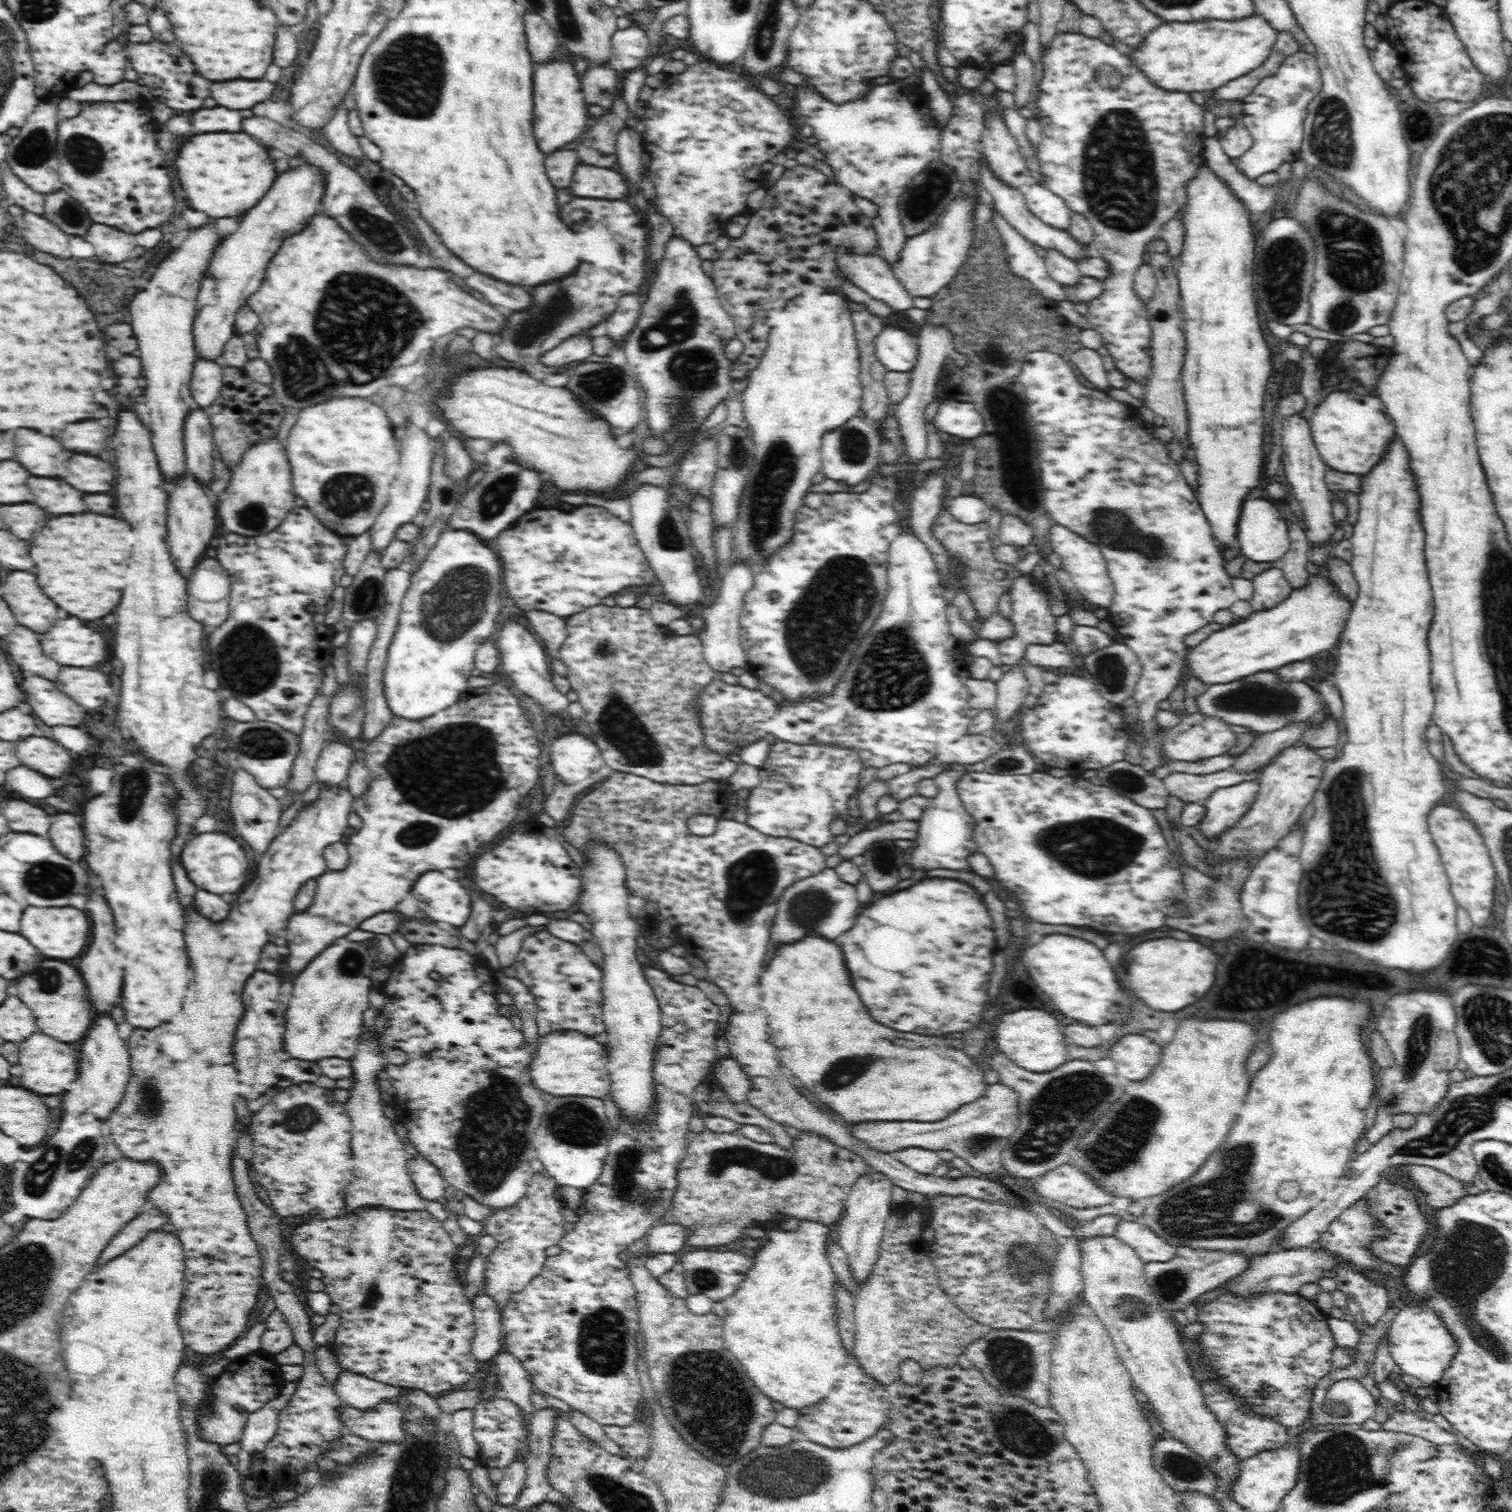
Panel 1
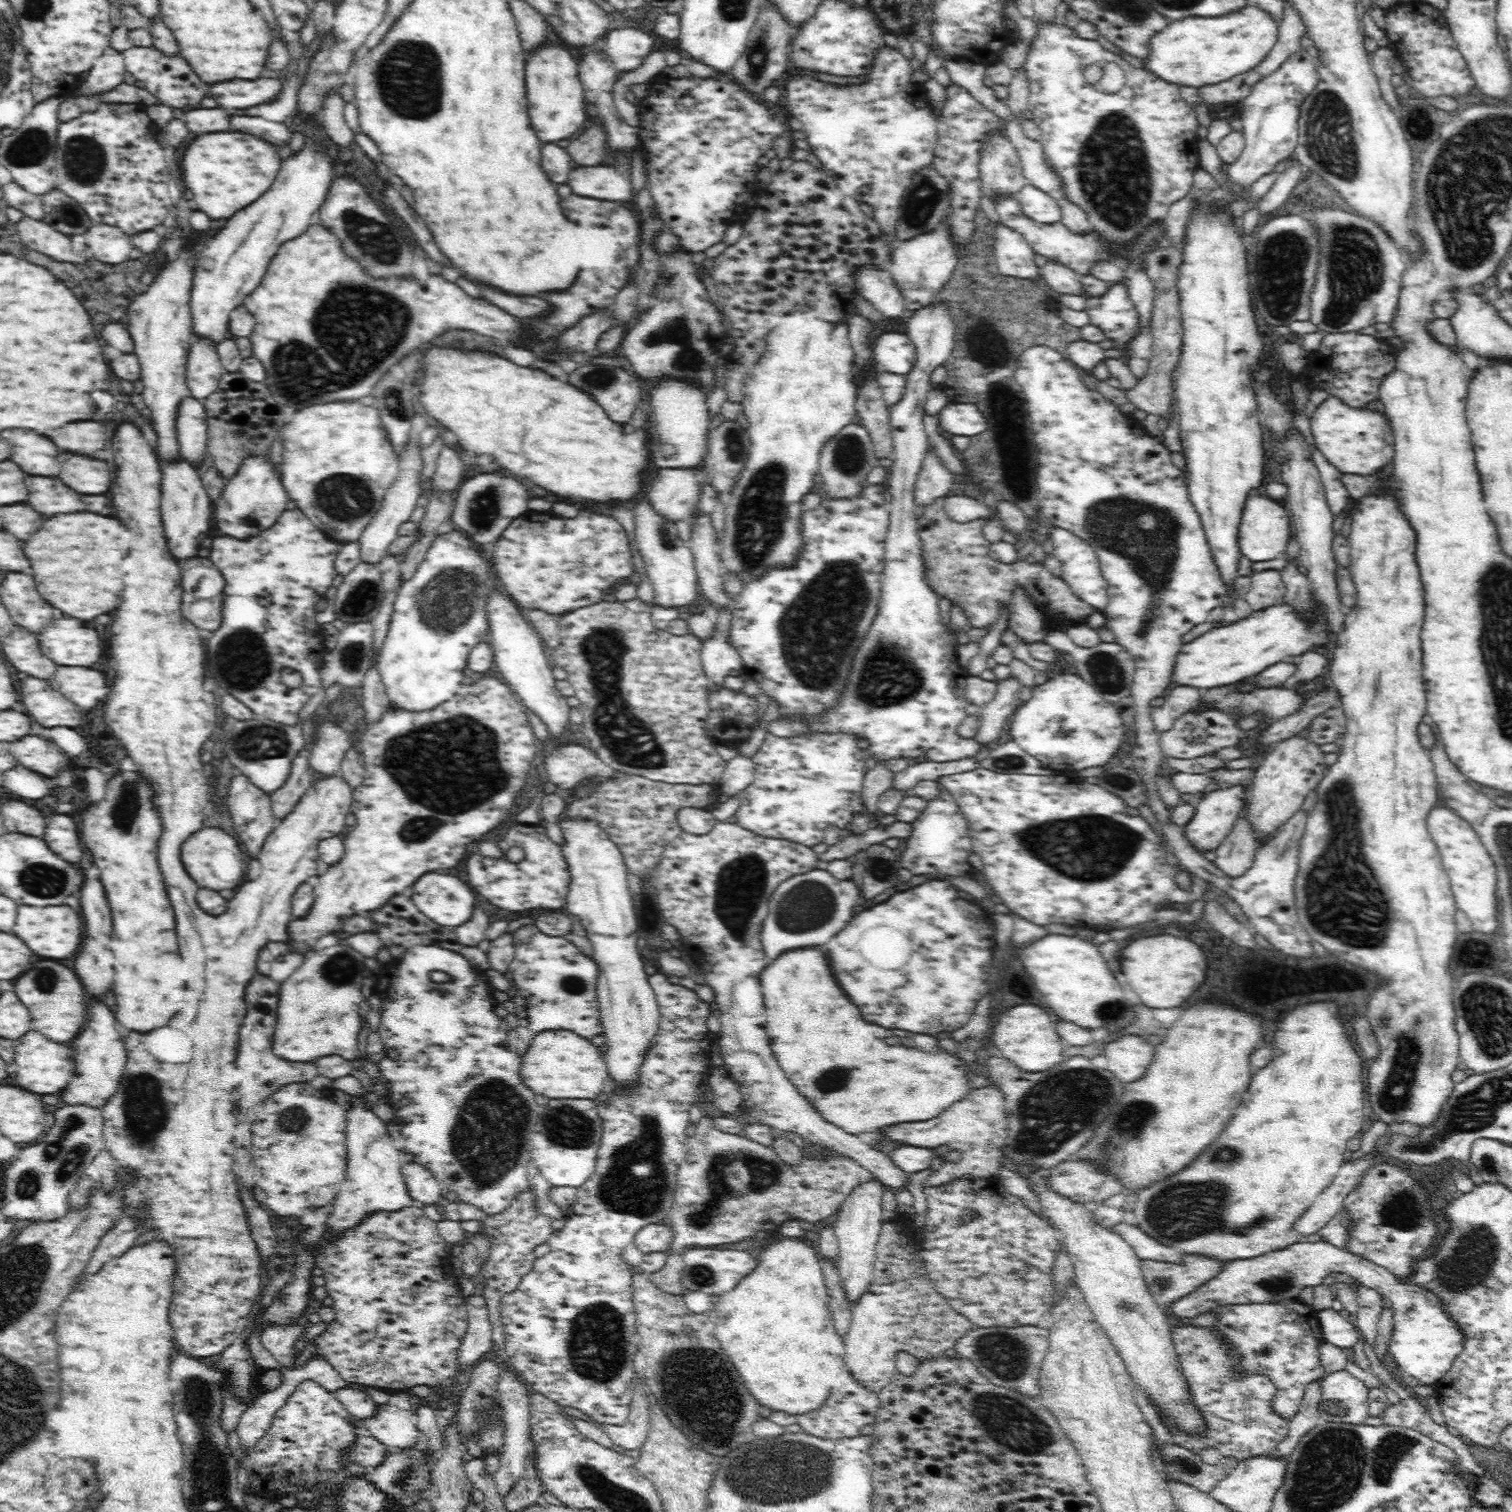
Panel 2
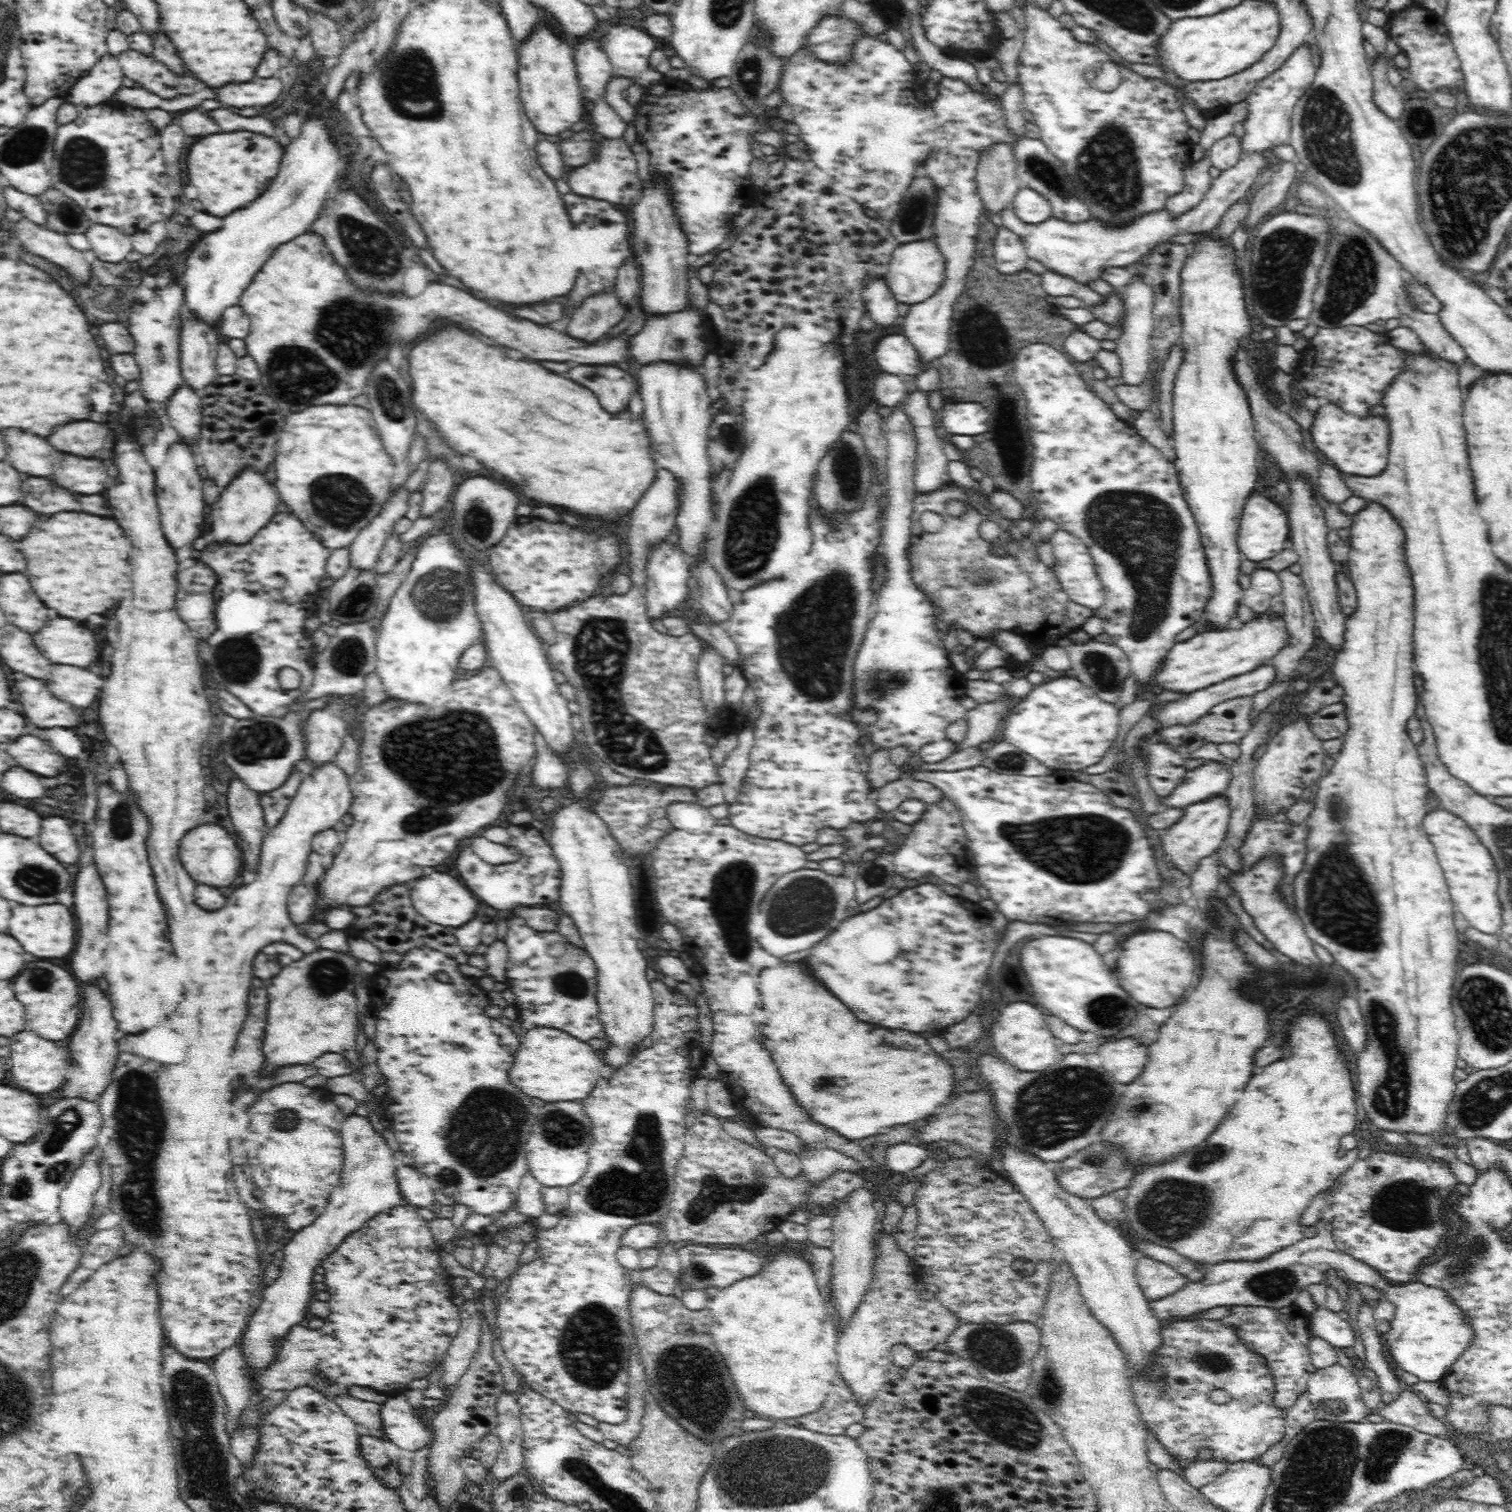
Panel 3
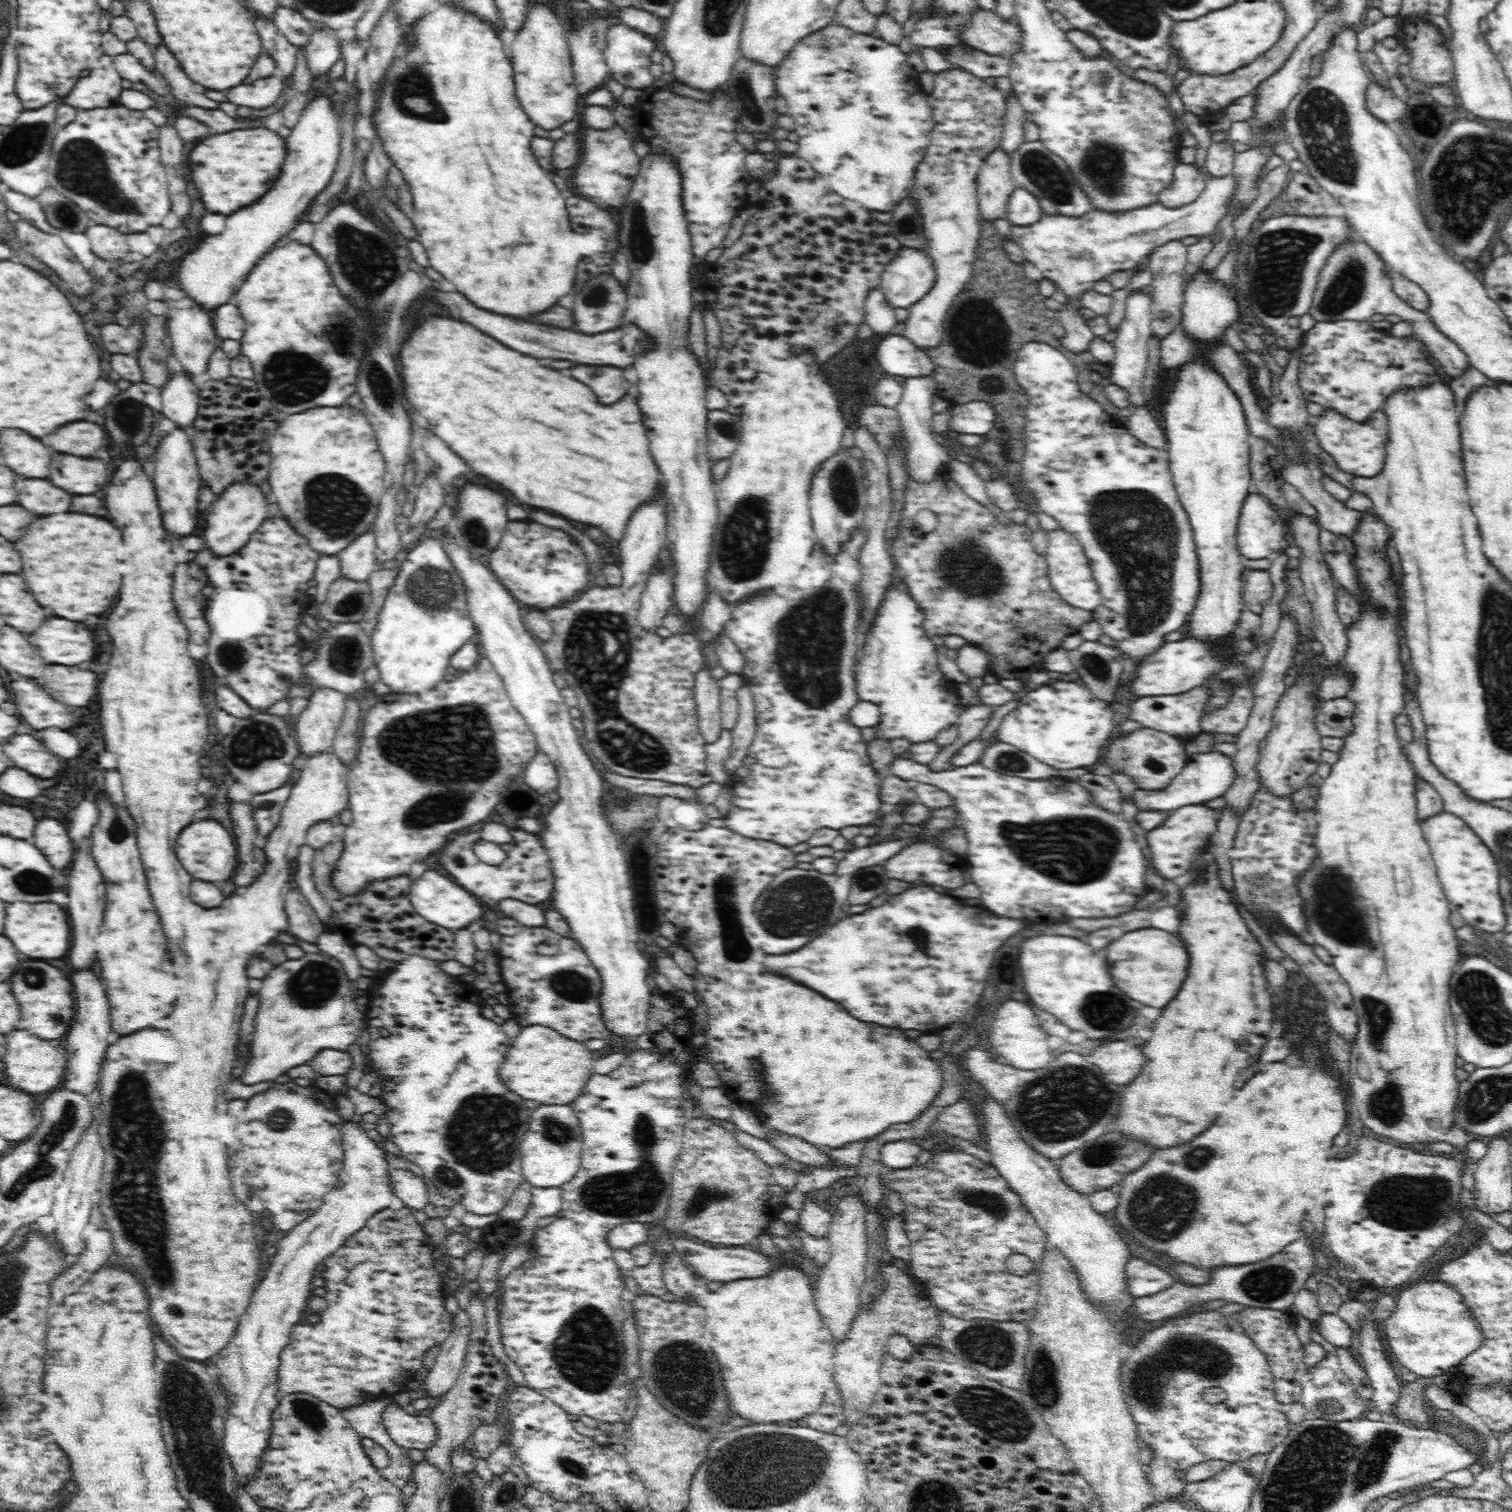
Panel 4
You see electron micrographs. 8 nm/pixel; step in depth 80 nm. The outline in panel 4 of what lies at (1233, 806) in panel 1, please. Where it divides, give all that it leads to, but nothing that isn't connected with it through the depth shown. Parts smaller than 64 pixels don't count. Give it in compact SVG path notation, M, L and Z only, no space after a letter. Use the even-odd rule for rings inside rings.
M1192 804L1174 809L1169 817L1158 827L1148 832L1148 844L1152 849L1152 866L1164 878L1182 876L1182 864L1186 864L1186 856L1190 856L1190 848L1198 844L1198 836L1206 836L1206 832L1216 832L1217 822L1222 808L1212 808L1207 804Z

